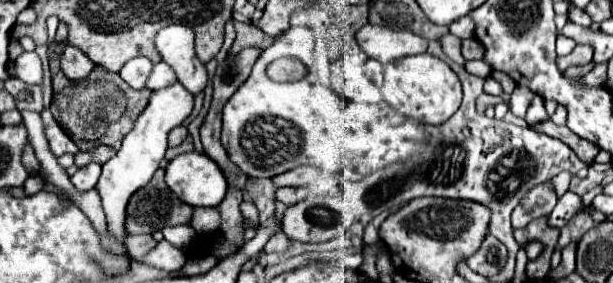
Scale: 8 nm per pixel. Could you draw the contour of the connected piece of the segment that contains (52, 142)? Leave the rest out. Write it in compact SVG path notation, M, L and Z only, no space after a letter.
M44 109L42 113L42 123L44 123L44 133L46 133L46 139L48 139L48 145L50 145L50 151L60 157L64 153L78 153L78 147L74 145L74 141L62 131L62 127L56 123L56 119L52 117L50 109Z

